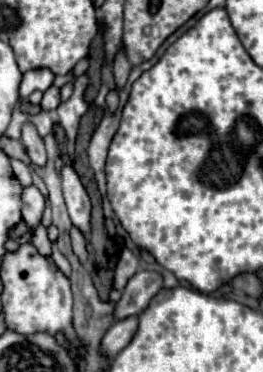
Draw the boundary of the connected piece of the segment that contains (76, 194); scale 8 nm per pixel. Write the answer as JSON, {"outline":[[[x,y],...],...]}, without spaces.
{"outline":[[[62,167],[60,177],[62,177],[62,191],[64,191],[70,219],[88,239],[88,235],[90,235],[90,199],[88,199],[88,193],[86,193],[80,177],[76,175],[76,171],[72,167]]]}

